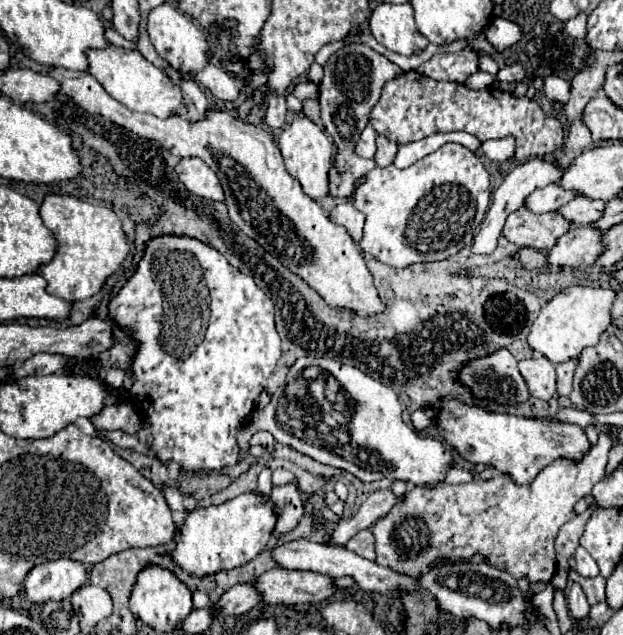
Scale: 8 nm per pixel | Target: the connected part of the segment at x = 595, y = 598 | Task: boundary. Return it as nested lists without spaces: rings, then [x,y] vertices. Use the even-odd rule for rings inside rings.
[[[575,570],[569,571],[569,579],[574,582],[578,582],[588,598],[588,604],[598,604],[598,602],[604,602],[606,596],[604,596],[604,584],[606,580],[602,576],[596,576],[596,578],[585,578],[580,576]]]

